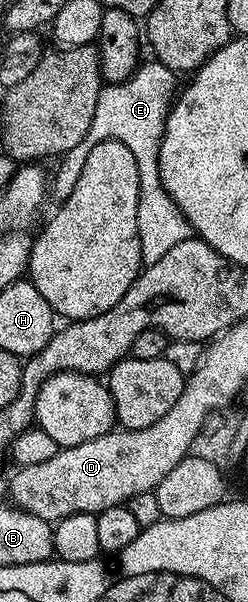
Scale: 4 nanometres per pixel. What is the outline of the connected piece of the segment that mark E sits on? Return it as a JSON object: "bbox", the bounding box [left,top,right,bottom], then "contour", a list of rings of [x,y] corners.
{"bbox":[89,63,193,265],"contour":[[[140,63],[127,80],[108,83],[99,91],[89,133],[92,141],[116,140],[129,146],[129,151],[132,152],[137,162],[137,174],[139,175],[137,226],[141,238],[141,258],[144,265],[165,258],[165,254],[169,254],[169,250],[173,250],[177,242],[188,239],[193,232],[191,221],[183,217],[183,211],[164,190],[159,173],[159,147],[163,137],[163,128],[167,124],[167,113],[173,103],[177,76],[161,63],[150,63]]]}

